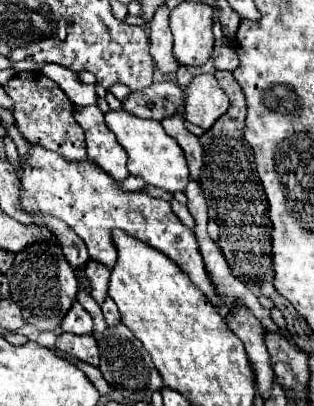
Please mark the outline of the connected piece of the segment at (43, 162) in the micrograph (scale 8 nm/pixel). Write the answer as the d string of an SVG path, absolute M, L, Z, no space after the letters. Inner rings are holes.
M33 146L27 160L21 160L23 176L21 176L21 206L29 214L49 214L63 220L79 238L85 240L89 256L95 262L101 262L109 270L113 270L117 262L117 248L113 244L111 230L119 228L125 234L157 248L167 254L173 262L181 266L181 270L193 280L193 284L213 302L215 310L223 308L223 298L217 294L215 284L211 282L203 256L197 248L197 238L191 228L187 228L171 210L171 204L165 200L151 198L143 192L123 192L117 188L117 182L101 172L91 160L85 162L67 162L59 154L53 154L45 148Z

